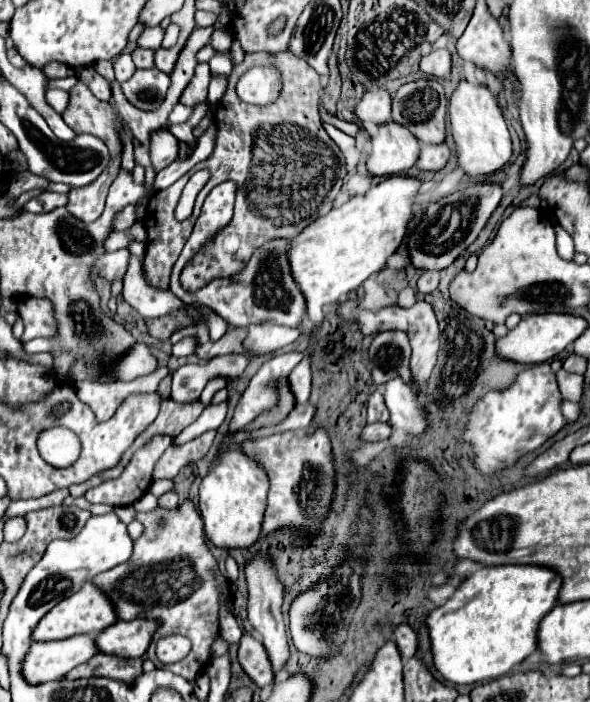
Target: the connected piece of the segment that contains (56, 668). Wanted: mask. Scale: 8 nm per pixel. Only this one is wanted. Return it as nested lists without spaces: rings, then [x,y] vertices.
[[[76,635],[60,641],[38,641],[30,647],[22,675],[28,683],[44,683],[64,677],[70,669],[86,663],[98,653],[98,645],[92,635]]]

